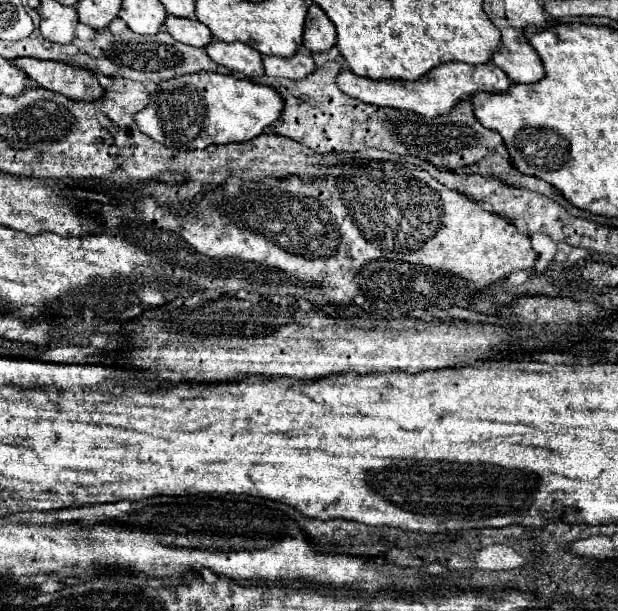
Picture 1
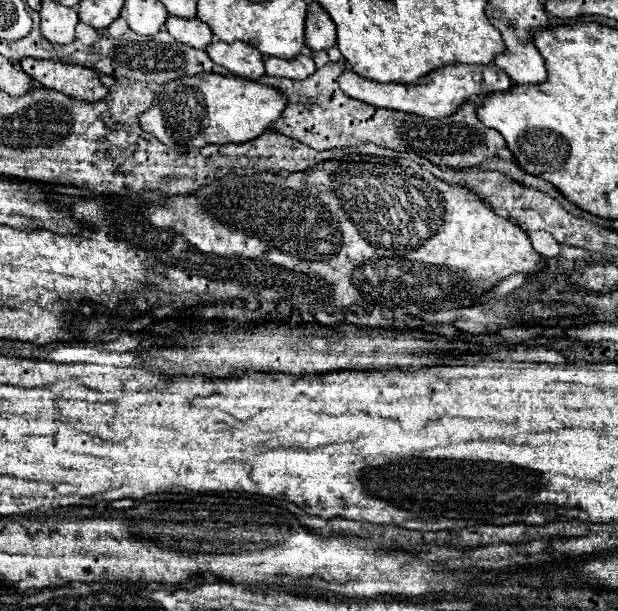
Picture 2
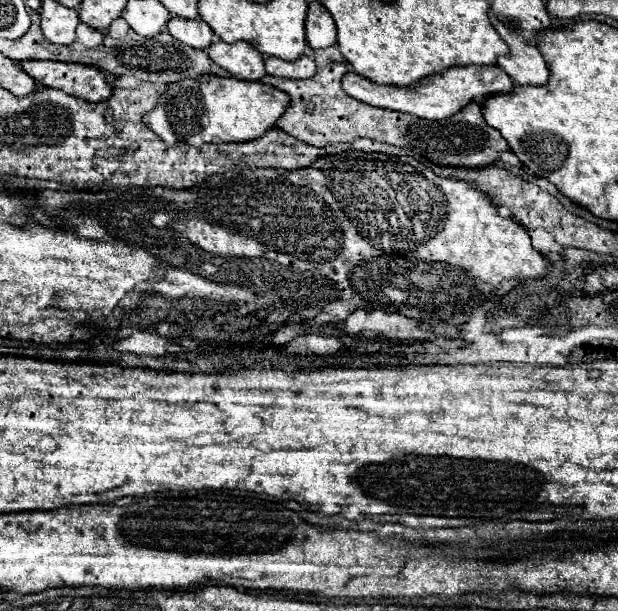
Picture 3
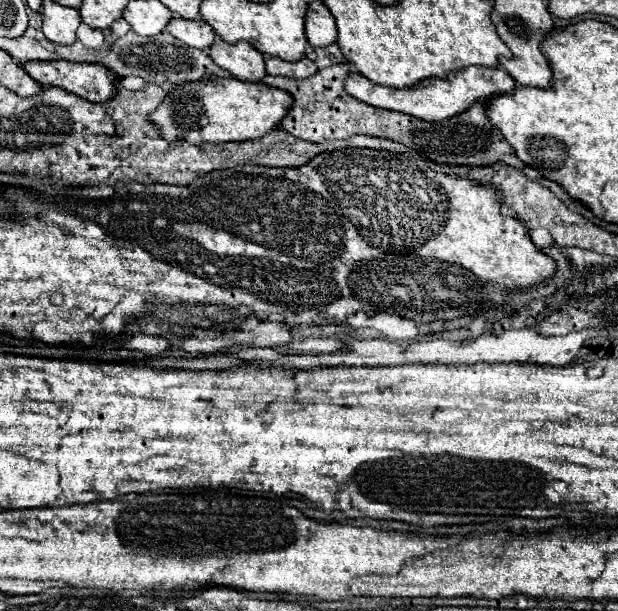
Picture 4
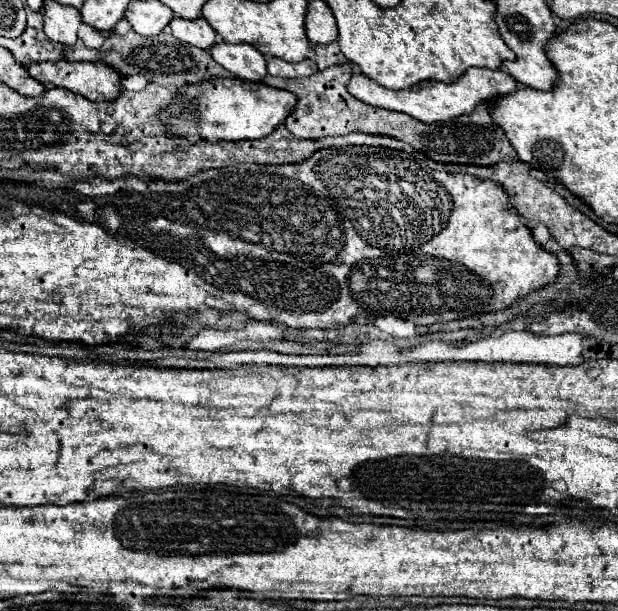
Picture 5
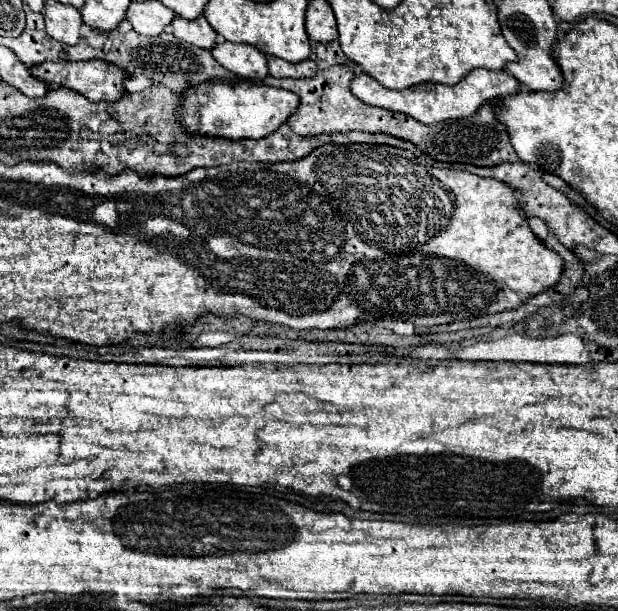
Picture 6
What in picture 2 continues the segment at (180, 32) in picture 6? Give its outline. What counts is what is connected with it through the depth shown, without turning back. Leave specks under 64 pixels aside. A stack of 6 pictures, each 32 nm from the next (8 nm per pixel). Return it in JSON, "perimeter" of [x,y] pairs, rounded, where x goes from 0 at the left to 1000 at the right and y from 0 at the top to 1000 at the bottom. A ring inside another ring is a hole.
{"perimeter":[[[272,26],[269,49],[275,59],[282,59],[288,69],[298,69],[311,79],[333,79],[343,69],[343,49],[324,36],[320,29],[285,29]]]}

